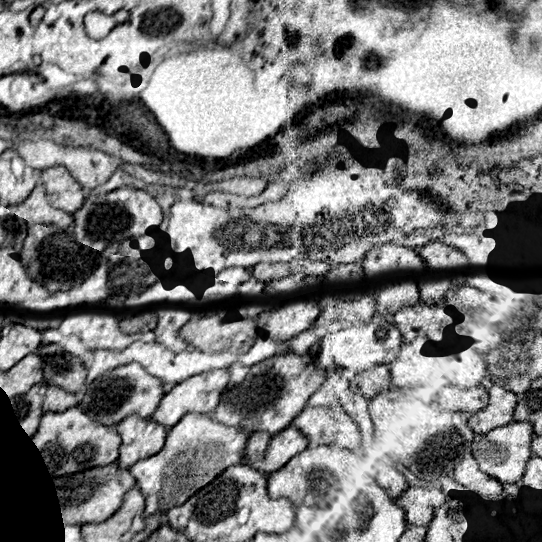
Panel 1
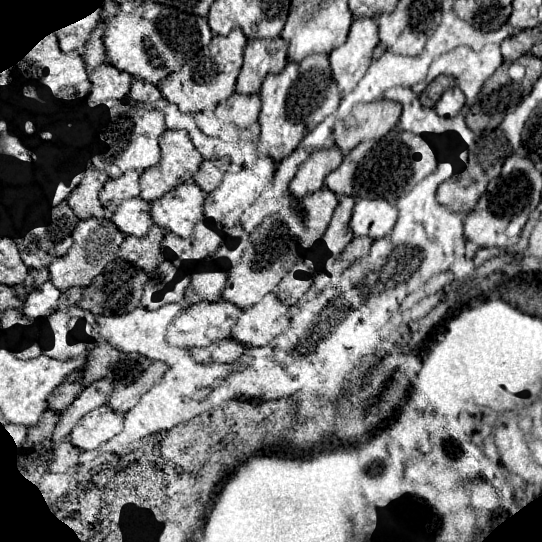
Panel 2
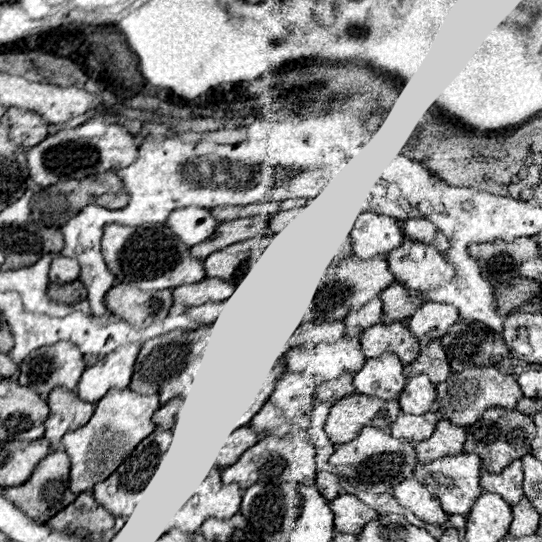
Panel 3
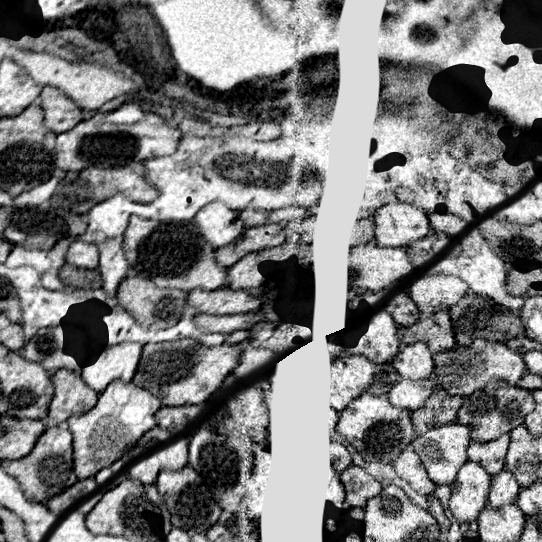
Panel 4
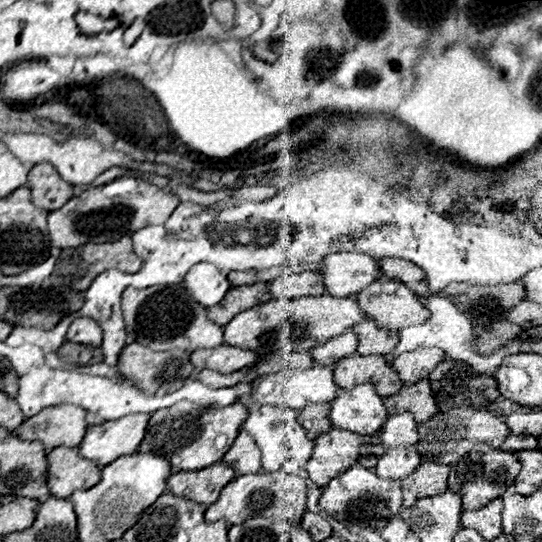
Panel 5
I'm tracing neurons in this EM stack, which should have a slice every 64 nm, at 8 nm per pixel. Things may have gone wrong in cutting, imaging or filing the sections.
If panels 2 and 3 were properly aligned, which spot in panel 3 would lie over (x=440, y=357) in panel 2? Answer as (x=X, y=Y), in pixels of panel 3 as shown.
(x=228, y=74)

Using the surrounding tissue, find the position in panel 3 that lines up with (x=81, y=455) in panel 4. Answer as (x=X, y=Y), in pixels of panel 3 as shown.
(x=76, y=474)

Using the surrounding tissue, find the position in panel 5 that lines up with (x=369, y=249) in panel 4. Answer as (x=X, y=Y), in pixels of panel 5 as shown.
(x=327, y=297)

